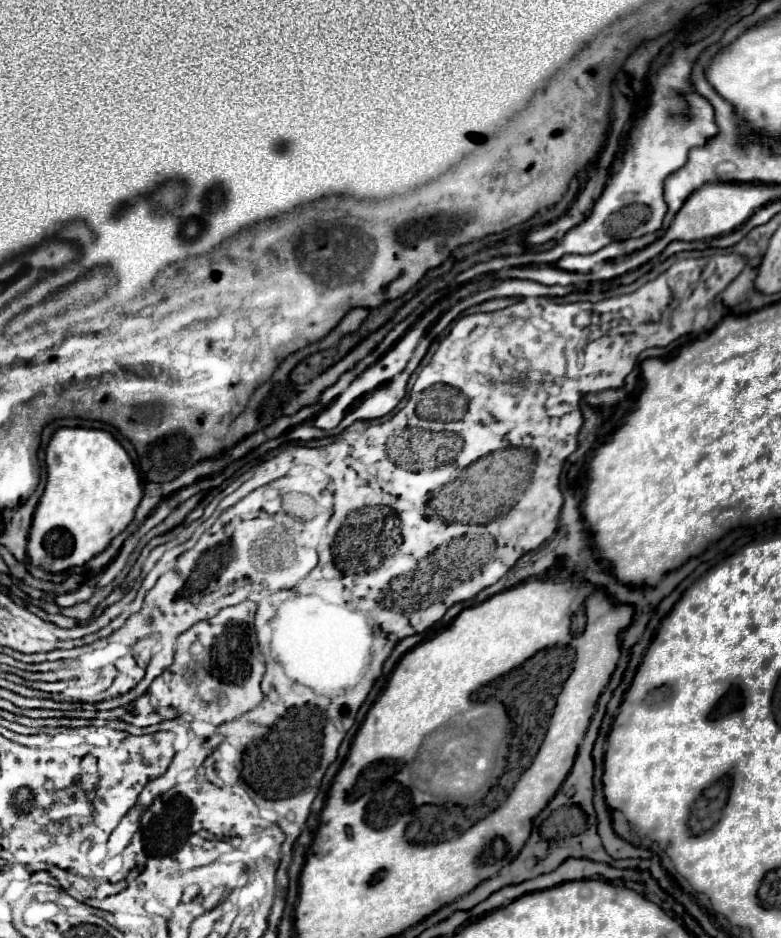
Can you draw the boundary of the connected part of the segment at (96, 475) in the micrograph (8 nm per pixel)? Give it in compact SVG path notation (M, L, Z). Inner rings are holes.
M60 428L46 448L46 470L46 490L28 536L28 558L56 574L86 564L132 522L142 486L128 452L106 430Z

